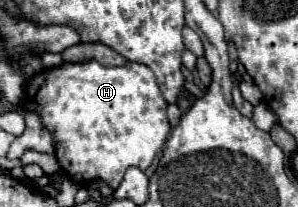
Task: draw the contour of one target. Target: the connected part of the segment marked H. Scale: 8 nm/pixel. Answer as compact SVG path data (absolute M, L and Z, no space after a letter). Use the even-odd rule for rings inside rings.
M98 61L62 63L26 81L22 109L40 115L54 133L56 157L62 169L78 183L104 181L116 189L128 167L148 169L162 149L170 123L154 73L140 63L104 67Z

